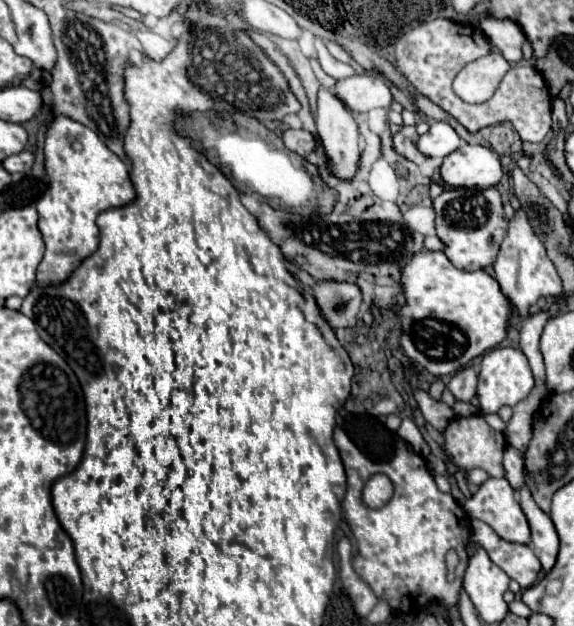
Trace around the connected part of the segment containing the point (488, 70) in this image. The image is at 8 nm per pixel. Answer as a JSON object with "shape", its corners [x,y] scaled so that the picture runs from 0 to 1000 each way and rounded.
{"shape":[[[857,81],[822,101],[815,101],[791,126],[791,149],[812,165],[843,165],[850,161],[875,123],[889,110],[889,101],[868,85]]]}

